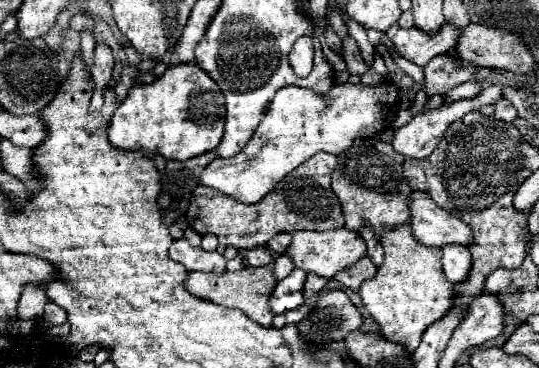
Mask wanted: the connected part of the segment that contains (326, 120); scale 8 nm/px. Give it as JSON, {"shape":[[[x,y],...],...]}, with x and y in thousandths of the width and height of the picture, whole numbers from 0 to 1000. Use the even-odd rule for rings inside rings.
{"shape":[[[725,223],[699,228],[699,234],[673,234],[673,228],[622,228],[610,261],[592,261],[573,239],[555,234],[529,234],[514,245],[492,321],[484,326],[481,348],[458,386],[458,397],[432,429],[399,429],[369,478],[369,500],[391,505],[399,516],[410,516],[414,527],[451,549],[469,554],[481,549],[488,533],[495,533],[521,484],[529,484],[536,467],[544,467],[551,451],[558,451],[566,435],[573,435],[588,413],[610,413],[610,418],[633,418],[640,413],[659,375],[692,375],[714,348],[725,342],[729,321],[740,304],[737,288],[740,239]]]}

